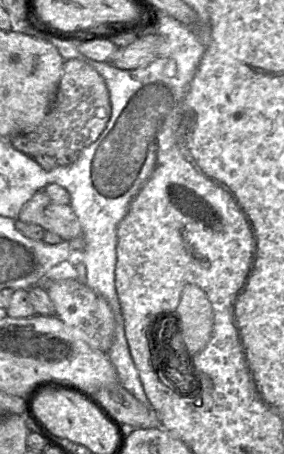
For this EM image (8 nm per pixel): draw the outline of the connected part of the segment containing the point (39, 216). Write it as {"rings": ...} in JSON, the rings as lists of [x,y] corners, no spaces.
{"rings":[[[40,190],[21,208],[19,221],[37,224],[45,231],[59,235],[62,241],[82,237],[82,226],[70,204],[60,205]]]}

